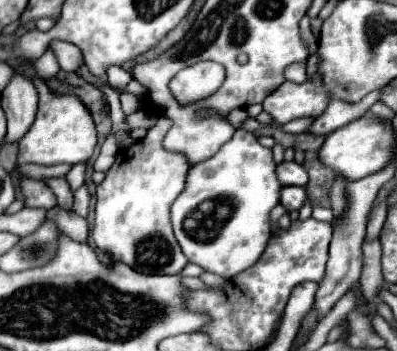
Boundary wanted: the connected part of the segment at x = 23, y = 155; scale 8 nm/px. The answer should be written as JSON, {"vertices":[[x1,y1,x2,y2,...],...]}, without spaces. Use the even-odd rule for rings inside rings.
{"vertices":[[37,81,39,91,39,111,35,123,19,141,17,163,39,163,39,165,59,165,59,163,83,163,93,155,97,145,95,123,91,111,77,95,59,95,53,93,43,81]]}

